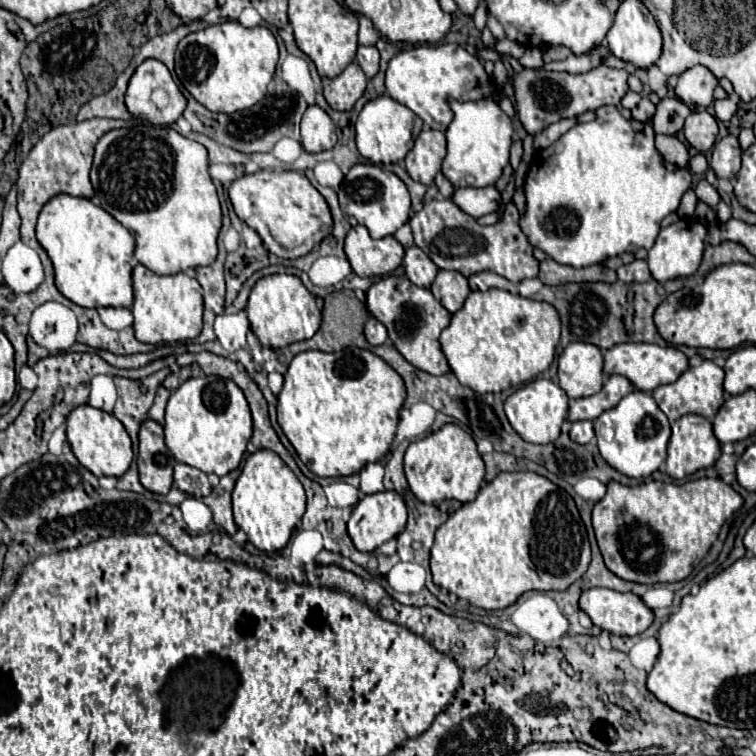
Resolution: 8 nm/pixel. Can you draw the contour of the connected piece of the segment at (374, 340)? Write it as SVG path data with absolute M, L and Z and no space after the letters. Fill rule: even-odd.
M371 316L365 326L365 338L371 346L381 346L387 340L387 328L377 318Z

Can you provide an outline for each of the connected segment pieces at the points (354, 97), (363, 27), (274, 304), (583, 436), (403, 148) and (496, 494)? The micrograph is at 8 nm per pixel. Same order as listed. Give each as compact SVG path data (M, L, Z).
M351 62L343 74L339 74L333 80L325 80L325 100L333 110L349 112L355 102L363 96L367 86L367 76L363 74L361 66L357 62Z
M367 18L359 20L359 44L363 46L375 46L379 40L379 32L375 30L373 22Z
M273 274L261 278L253 286L245 310L249 314L251 330L257 334L259 342L273 350L310 339L321 324L321 310L317 307L315 296L309 294L303 282L291 274Z
M583 420L583 422L573 422L573 428L569 432L569 436L573 438L573 442L577 444L589 444L595 436L593 432L593 422L591 420Z
M387 94L367 102L363 106L363 110L359 112L359 118L357 118L357 124L355 124L359 154L363 158L371 160L373 164L385 164L385 166L403 160L407 156L409 148L411 148L413 120L415 120L415 114L407 106L389 98Z
M501 472L497 474L497 478L493 482L489 482L485 488L481 488L479 496L473 502L463 504L459 510L455 510L447 522L437 530L435 534L435 542L431 548L431 572L433 572L433 582L449 592L453 592L457 598L467 600L471 606L483 608L483 610L503 610L511 604L517 602L517 598L529 590L567 590L575 580L579 580L585 570L589 568L591 562L591 548L589 548L589 540L587 540L587 530L585 524L577 512L577 506L573 504L573 498L559 486L555 486L551 480L547 480L545 476L533 474L533 472Z

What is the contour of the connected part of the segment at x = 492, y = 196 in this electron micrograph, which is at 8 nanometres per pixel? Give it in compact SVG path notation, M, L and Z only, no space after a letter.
M495 186L485 188L459 188L455 190L453 202L473 218L491 214L499 208L501 192Z

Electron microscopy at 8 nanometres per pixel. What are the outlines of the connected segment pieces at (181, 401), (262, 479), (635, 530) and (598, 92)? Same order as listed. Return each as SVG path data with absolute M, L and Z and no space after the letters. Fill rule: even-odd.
M199 376L183 382L169 398L165 410L165 444L177 462L195 466L205 474L225 476L239 468L253 422L243 390L233 380Z
M257 450L255 454L251 454L247 458L243 472L235 484L233 514L235 514L237 528L241 528L249 536L249 542L255 548L259 548L263 552L279 552L287 546L291 532L295 530L297 522L305 514L305 490L303 490L301 482L297 480L297 476L291 472L291 468L277 454L273 454L273 450Z
M701 478L685 484L645 482L639 486L623 486L619 482L609 482L605 498L593 508L593 528L605 566L615 576L639 584L679 582L695 570L695 566L703 560L711 544L717 540L725 520L731 518L733 512L737 512L741 506L741 494L719 478Z
M597 66L585 74L567 74L567 72L547 72L547 76L539 76L537 70L525 68L515 76L515 98L517 98L517 116L523 122L529 134L541 132L545 126L561 120L579 116L587 110L597 110L605 104L619 104L619 100L629 90L627 86L627 70L623 68L607 68Z

